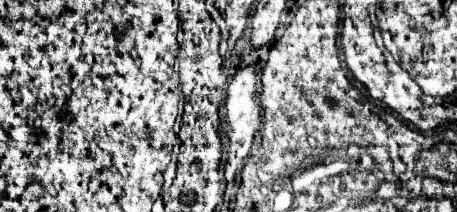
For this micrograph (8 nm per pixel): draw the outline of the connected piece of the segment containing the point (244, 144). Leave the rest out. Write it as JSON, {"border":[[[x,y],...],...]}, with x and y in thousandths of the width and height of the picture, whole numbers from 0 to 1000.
{"border":[[[538,307],[534,325],[525,325],[512,373],[503,382],[499,410],[499,458],[495,458],[495,495],[490,495],[490,580],[495,590],[495,627],[503,646],[503,703],[499,703],[499,769],[495,769],[495,854],[499,873],[521,863],[525,807],[543,750],[547,693],[551,693],[551,656],[573,580],[573,495],[565,486],[569,467],[569,382],[565,382],[565,316],[560,307]]]}

